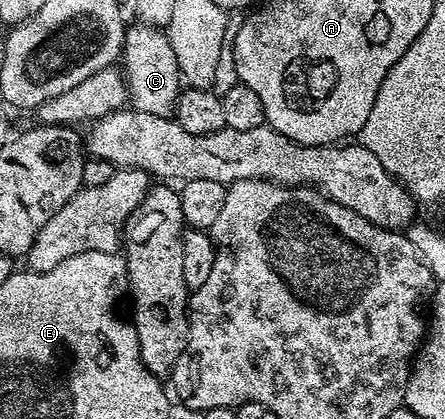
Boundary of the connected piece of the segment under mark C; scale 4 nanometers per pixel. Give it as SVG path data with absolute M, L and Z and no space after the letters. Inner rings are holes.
M144 24L130 25L125 32L123 73L129 87L132 109L148 112L150 116L170 117L177 109L177 97L183 89L183 79L175 51L164 29Z

